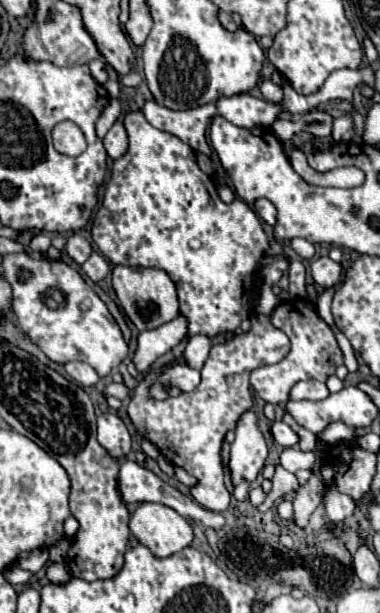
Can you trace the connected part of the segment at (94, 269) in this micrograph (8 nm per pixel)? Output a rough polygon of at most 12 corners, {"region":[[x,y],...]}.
{"region":[[97,251],[81,265],[91,281],[105,279],[111,271]]}

